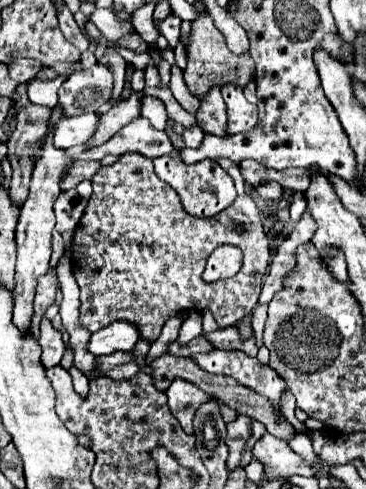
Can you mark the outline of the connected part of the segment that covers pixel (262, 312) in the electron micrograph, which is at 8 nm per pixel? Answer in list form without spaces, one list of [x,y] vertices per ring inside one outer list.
[[[257,305],[253,311],[253,335],[255,335],[255,343],[257,347],[263,345],[261,335],[263,335],[263,327],[267,321],[267,305]]]

